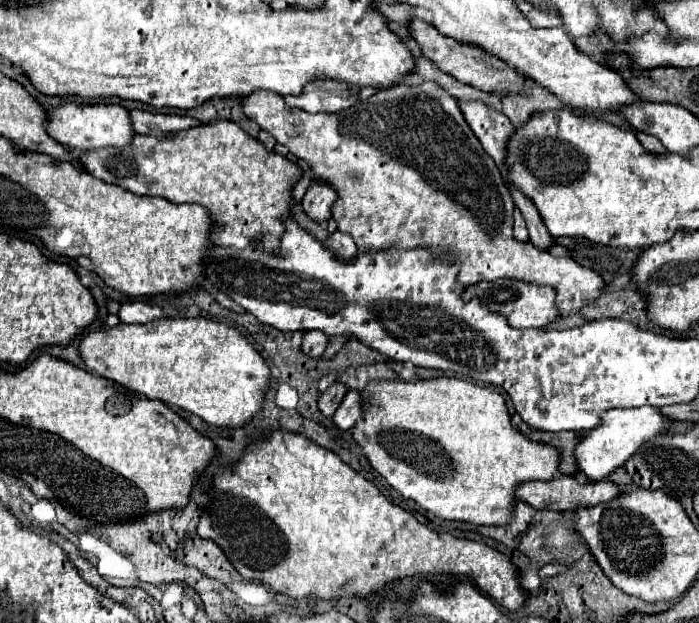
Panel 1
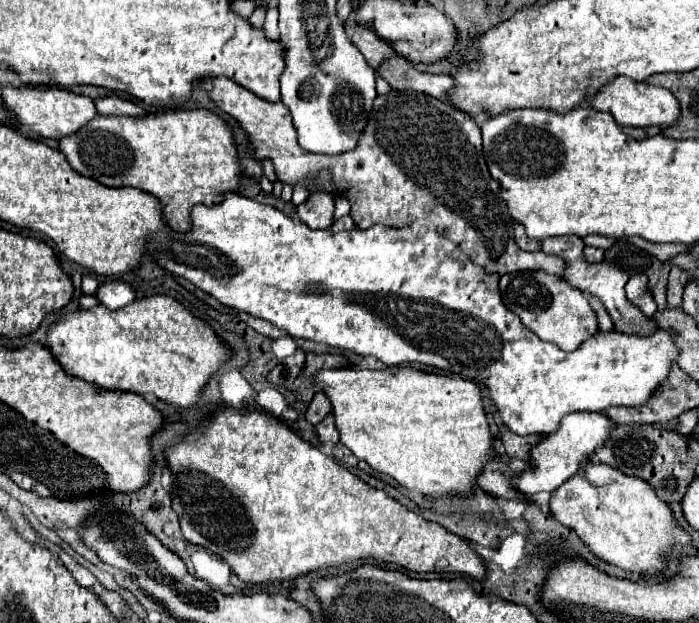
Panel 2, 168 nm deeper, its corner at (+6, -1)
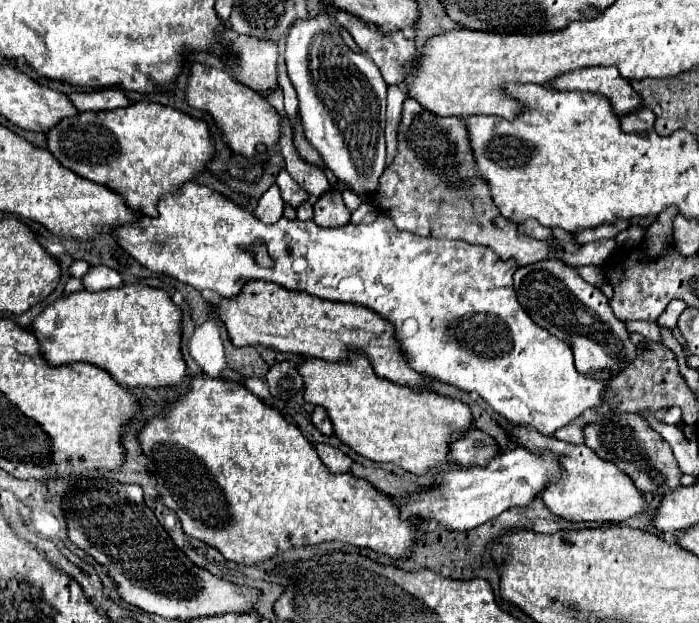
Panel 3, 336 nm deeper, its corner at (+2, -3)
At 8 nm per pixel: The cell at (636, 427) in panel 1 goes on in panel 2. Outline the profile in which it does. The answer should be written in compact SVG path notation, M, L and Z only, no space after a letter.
M574 412L564 418L560 424L560 430L556 434L548 434L542 438L538 446L532 448L530 464L534 466L534 472L526 472L514 480L514 486L520 488L520 492L532 496L538 492L554 492L558 486L562 486L572 476L580 474L584 464L588 464L588 458L602 448L608 440L612 430L616 428L616 422L608 418L602 412Z

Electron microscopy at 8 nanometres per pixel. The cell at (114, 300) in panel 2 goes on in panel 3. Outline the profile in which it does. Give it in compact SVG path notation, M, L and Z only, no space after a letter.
M90 266L82 278L82 284L88 292L100 292L100 290L108 290L108 288L120 288L122 278L116 270L108 268L108 266Z

